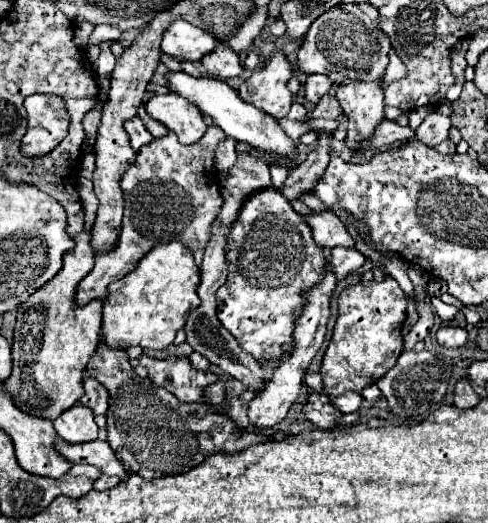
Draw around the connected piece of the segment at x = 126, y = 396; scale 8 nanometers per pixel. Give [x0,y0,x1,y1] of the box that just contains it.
[87,340,267,480]

